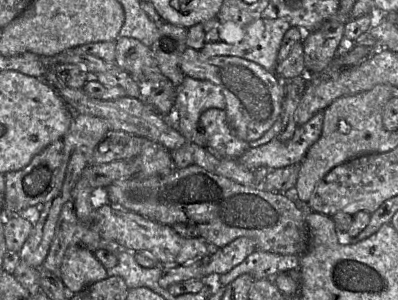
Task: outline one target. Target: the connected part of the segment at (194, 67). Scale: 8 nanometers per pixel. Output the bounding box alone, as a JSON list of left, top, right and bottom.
[180,47,285,143]

